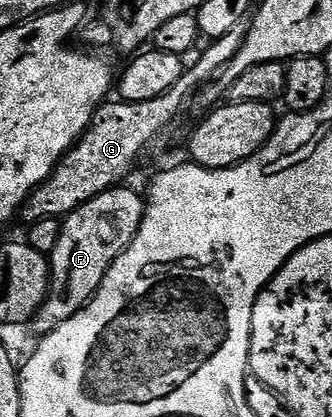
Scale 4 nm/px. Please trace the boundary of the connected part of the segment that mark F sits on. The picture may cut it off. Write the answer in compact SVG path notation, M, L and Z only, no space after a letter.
M117 187L90 199L63 218L60 238L50 255L50 288L48 296L34 318L37 334L54 331L92 300L104 276L128 245L136 238L144 218L145 198L132 189Z

